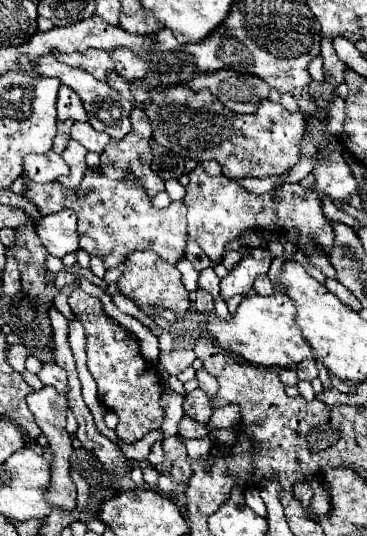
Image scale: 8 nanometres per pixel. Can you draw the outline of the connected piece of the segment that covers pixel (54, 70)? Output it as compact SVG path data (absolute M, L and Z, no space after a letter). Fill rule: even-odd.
M44 56L44 60L40 60L40 72L44 72L44 76L56 76L62 80L62 84L74 88L78 92L78 96L82 98L82 104L88 112L88 122L98 130L98 132L108 132L112 138L124 138L130 132L130 120L128 120L128 112L132 110L132 106L136 106L136 102L128 102L124 100L114 88L110 88L104 82L98 82L92 74L88 74L86 70L80 68L72 68L68 64L56 62L54 56Z

